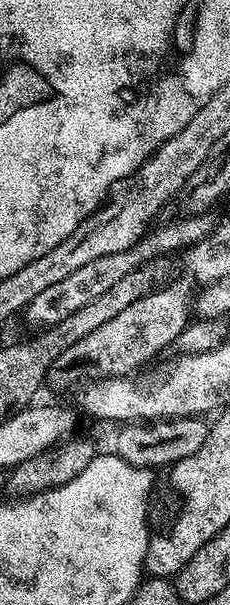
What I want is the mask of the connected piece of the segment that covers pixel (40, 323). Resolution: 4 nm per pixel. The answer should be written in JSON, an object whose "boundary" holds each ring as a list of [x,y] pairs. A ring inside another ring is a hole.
{"boundary":[[[185,215],[180,219],[182,221],[173,221],[170,225],[159,226],[154,233],[146,232],[132,249],[115,251],[109,255],[99,255],[99,259],[91,259],[89,263],[83,263],[83,267],[78,267],[63,279],[59,279],[59,283],[54,283],[51,287],[39,291],[39,295],[35,295],[35,299],[31,299],[29,306],[23,310],[23,317],[30,325],[30,330],[40,331],[51,328],[55,323],[65,319],[67,315],[71,315],[85,307],[87,303],[99,299],[99,295],[107,295],[107,291],[111,291],[111,287],[115,287],[115,283],[119,283],[119,279],[123,279],[123,275],[135,271],[146,261],[171,255],[175,249],[182,250],[196,241],[202,241],[209,234],[210,226],[208,224],[201,225],[202,218],[200,216]]]}

